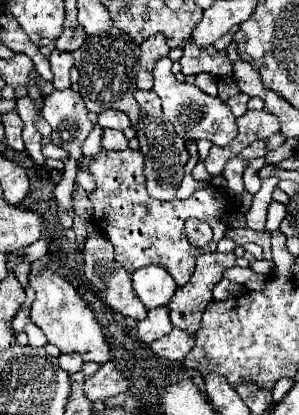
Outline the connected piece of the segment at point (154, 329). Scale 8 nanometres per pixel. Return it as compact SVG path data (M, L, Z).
M156 308L156 310L148 310L146 320L140 320L136 324L136 336L140 342L154 342L166 334L170 334L172 330L172 322L170 322L170 310L168 308Z

